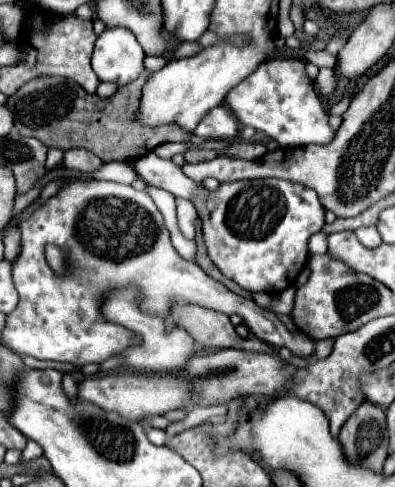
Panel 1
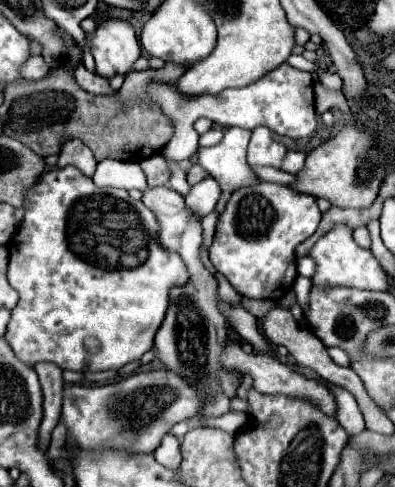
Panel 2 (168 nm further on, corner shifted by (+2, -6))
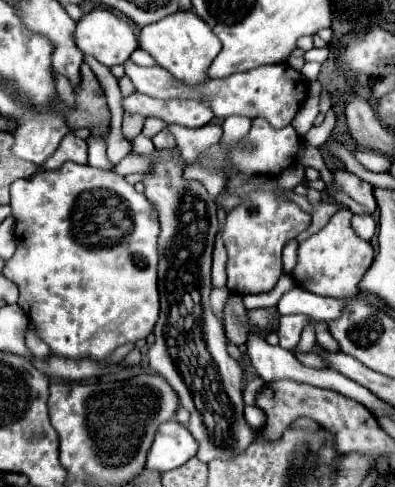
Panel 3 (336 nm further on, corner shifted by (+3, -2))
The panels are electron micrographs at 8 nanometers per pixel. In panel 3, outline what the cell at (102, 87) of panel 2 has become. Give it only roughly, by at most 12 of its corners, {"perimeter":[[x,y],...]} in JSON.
{"perimeter":[[124,112],[122,134],[134,140],[144,126],[144,116]]}

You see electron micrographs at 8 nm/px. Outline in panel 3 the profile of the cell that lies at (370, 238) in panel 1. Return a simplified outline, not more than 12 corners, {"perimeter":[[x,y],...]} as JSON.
{"perimeter":[[354,216],[352,228],[362,240],[376,232],[372,216]]}

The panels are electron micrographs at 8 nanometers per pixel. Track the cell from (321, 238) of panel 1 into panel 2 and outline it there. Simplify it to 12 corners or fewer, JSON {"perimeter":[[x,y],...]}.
{"perimeter":[[309,256],[297,260],[297,272],[311,278],[315,262]]}

